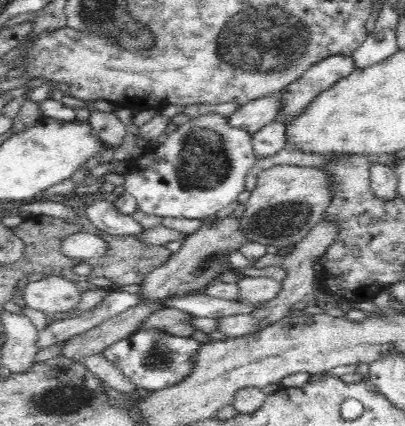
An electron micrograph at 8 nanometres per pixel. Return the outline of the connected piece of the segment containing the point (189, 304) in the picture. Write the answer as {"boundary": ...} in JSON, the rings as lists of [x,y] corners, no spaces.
{"boundary":[[[194,293],[187,296],[175,296],[167,298],[163,302],[163,309],[175,308],[188,312],[195,317],[223,318],[232,314],[252,314],[261,304],[239,303],[239,300],[226,300]]]}

